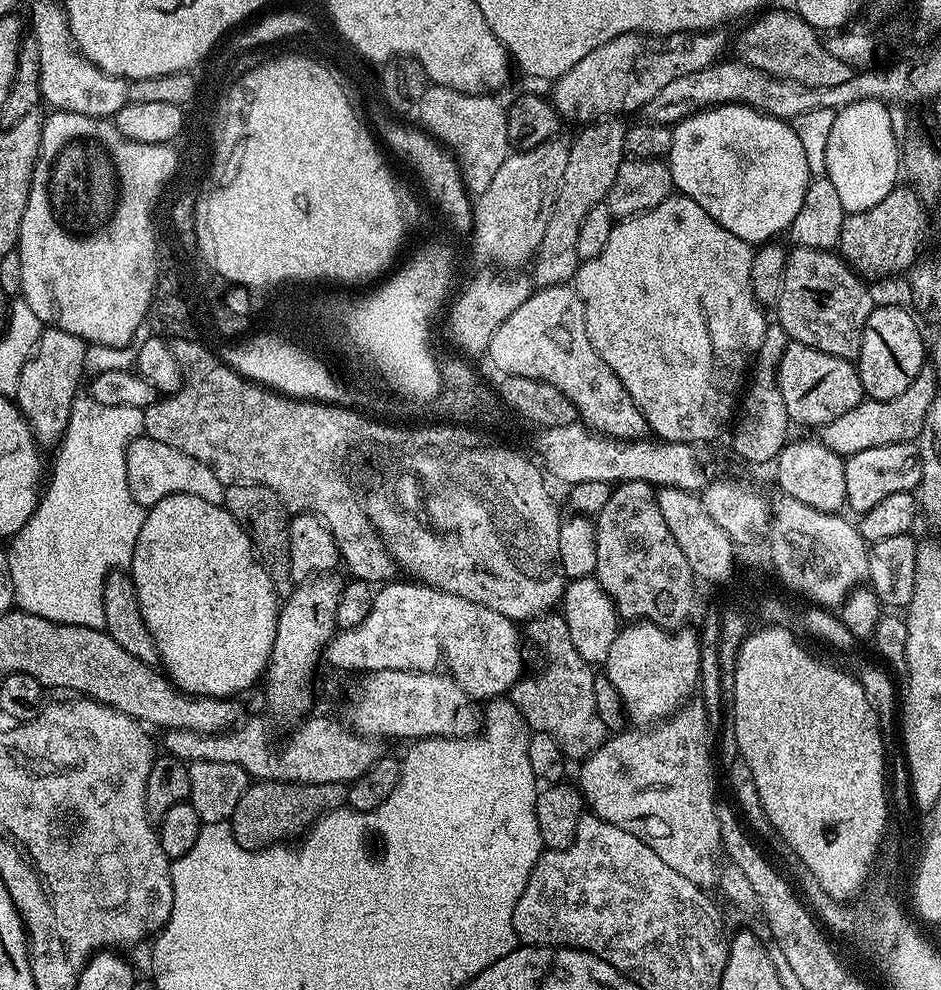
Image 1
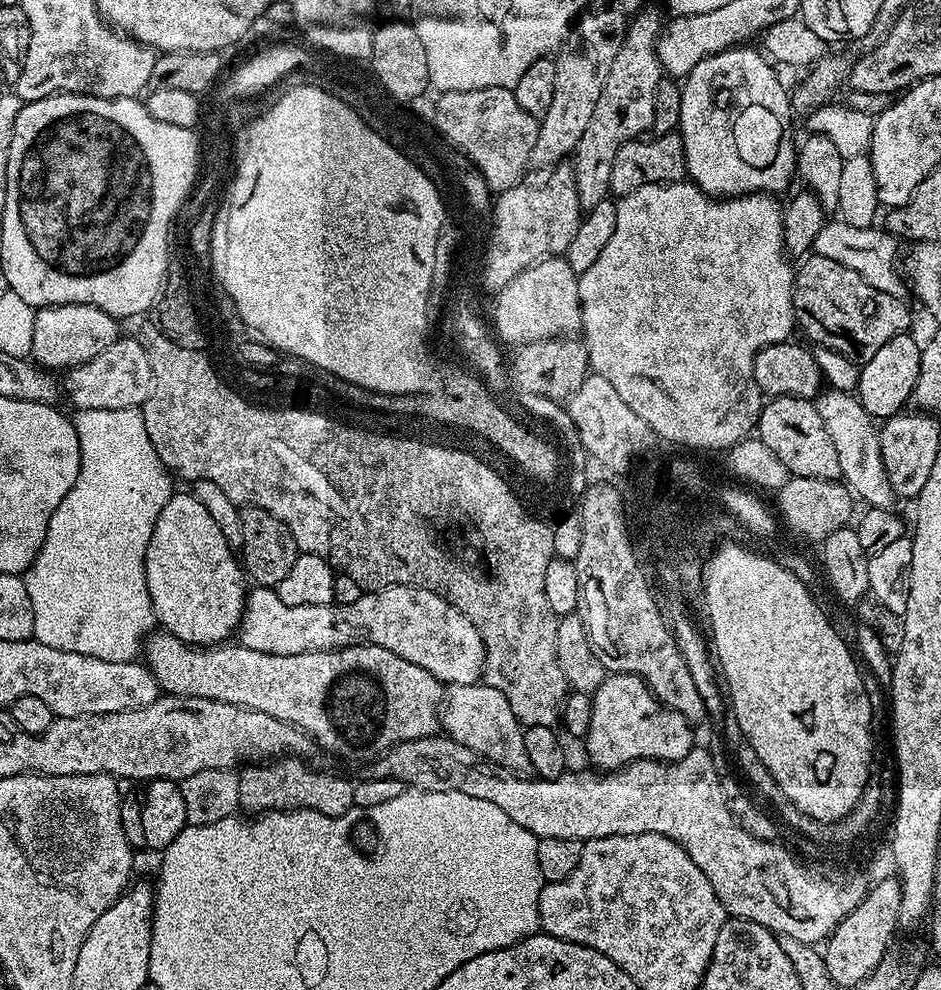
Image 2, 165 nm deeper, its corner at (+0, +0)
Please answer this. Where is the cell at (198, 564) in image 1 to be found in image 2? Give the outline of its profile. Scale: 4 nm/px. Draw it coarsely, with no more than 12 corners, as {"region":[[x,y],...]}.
{"region":[[173,494],[146,546],[159,627],[219,646],[246,573],[195,494]]}

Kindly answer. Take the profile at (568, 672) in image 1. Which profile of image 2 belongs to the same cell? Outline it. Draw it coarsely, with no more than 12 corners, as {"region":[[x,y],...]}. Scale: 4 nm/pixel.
{"region":[[188,352],[142,406],[361,591],[444,595],[561,719],[551,523],[464,454],[256,410]]}

